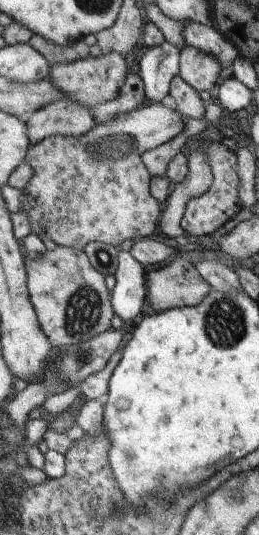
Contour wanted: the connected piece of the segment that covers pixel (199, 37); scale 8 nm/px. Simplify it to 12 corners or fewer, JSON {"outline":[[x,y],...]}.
{"outline":[[188,20],[186,44],[213,54],[224,69],[239,48],[214,27]]}

